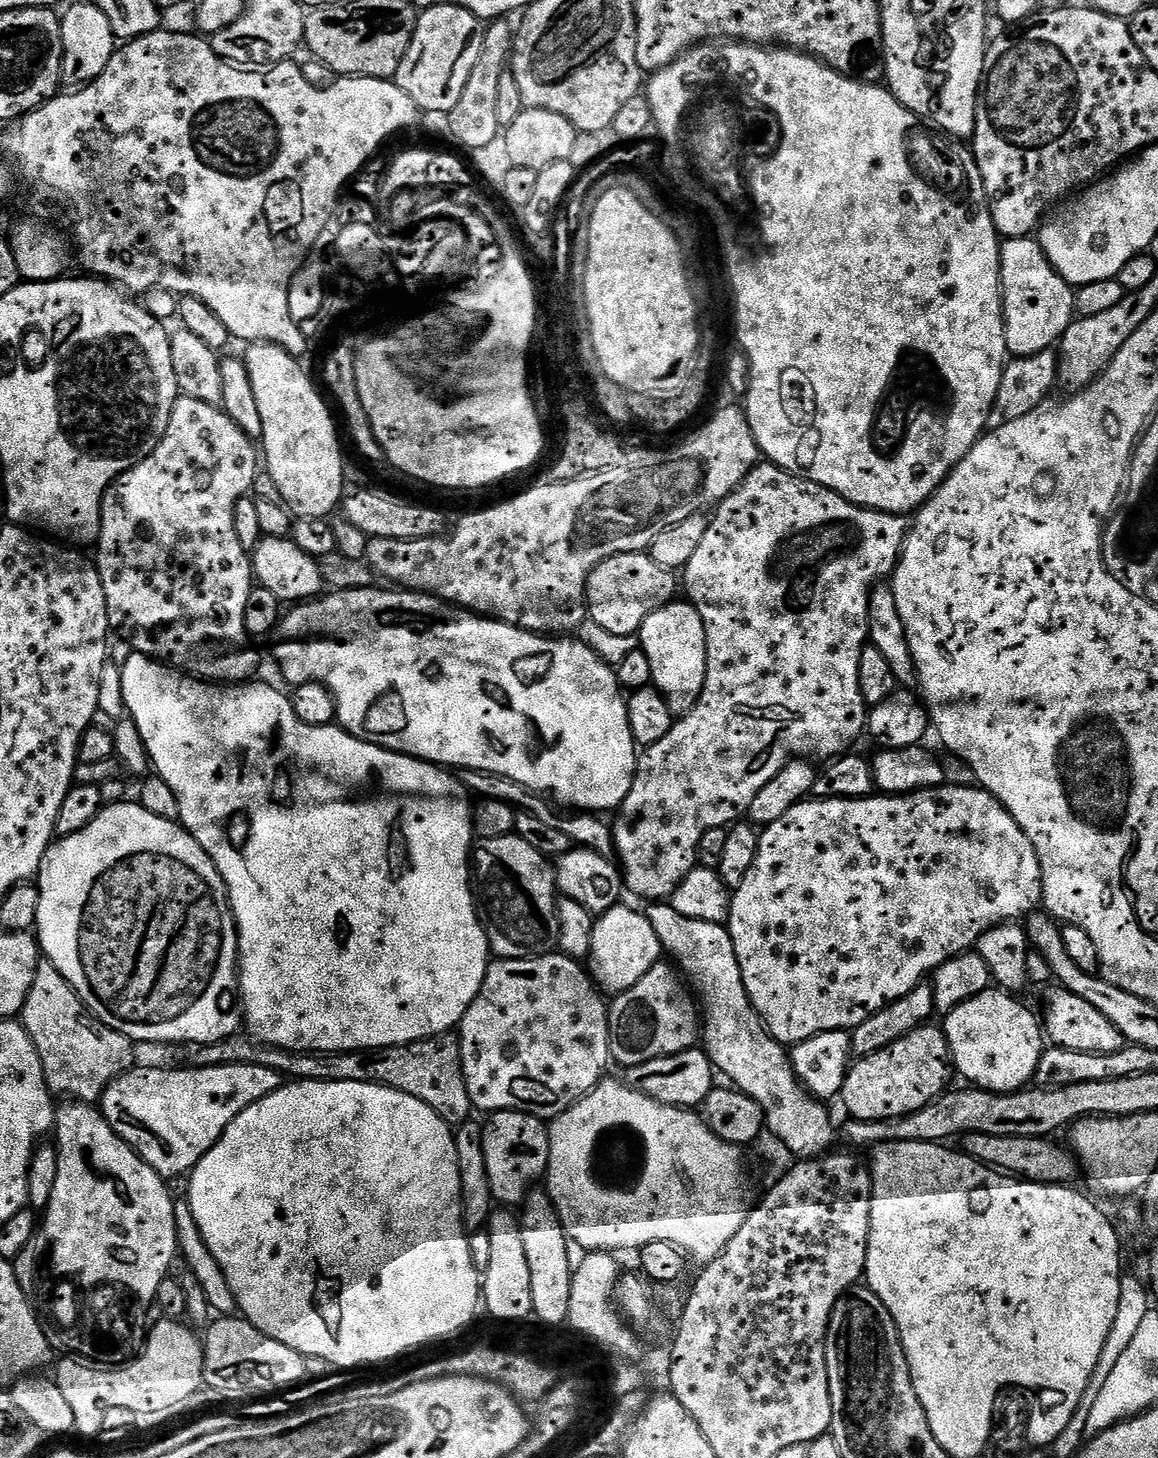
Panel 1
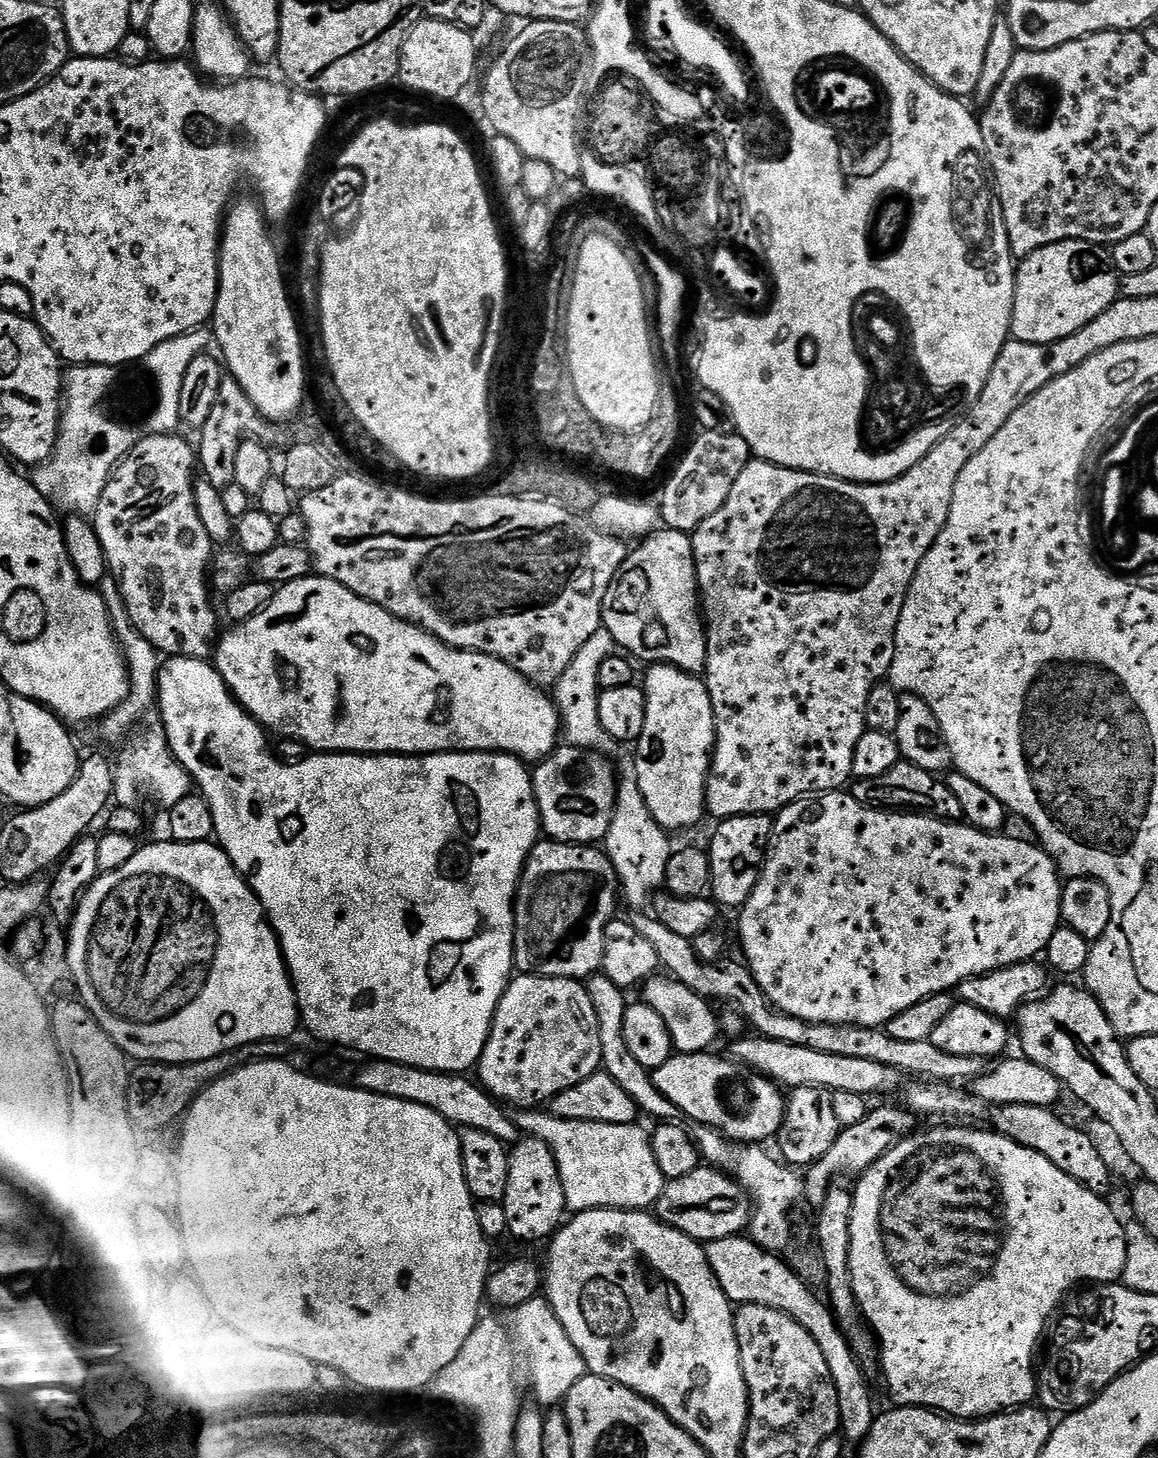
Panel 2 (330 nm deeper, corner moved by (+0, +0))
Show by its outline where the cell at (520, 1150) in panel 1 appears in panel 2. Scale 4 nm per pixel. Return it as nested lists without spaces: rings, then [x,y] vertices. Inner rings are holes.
[[[521,1138],[511,1145],[508,1153],[508,1161],[510,1162],[510,1178],[506,1182],[506,1194],[502,1201],[506,1210],[506,1222],[508,1223],[508,1236],[514,1238],[517,1236],[520,1240],[544,1240],[556,1235],[558,1229],[565,1223],[566,1194],[562,1190],[562,1178],[558,1174],[558,1162],[554,1158],[554,1154],[550,1150],[550,1146],[546,1146],[546,1142],[535,1138]]]

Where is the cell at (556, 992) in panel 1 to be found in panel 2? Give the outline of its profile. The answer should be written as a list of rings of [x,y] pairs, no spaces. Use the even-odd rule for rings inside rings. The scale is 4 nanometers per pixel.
[[[513,975],[496,1007],[492,1029],[478,1065],[479,1083],[485,1092],[505,1105],[520,1109],[539,1109],[562,1090],[578,1086],[582,1078],[601,1071],[602,1038],[598,1038],[598,1014],[590,1002],[587,987],[579,980],[557,976]]]

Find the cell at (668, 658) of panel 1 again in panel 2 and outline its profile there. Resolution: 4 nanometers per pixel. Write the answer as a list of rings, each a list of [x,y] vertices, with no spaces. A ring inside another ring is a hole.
[[[653,663],[649,668],[642,681],[646,726],[634,744],[638,788],[650,814],[674,834],[705,819],[704,795],[712,747],[716,745],[716,719],[707,683],[699,675],[683,672],[673,664]]]

